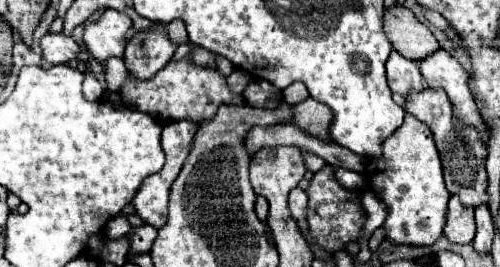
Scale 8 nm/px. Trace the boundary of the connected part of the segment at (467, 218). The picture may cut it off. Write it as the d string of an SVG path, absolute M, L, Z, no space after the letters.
M452 195L448 203L448 223L444 227L444 235L448 237L450 243L466 245L466 243L472 243L474 233L476 233L474 211L464 207L460 199Z

